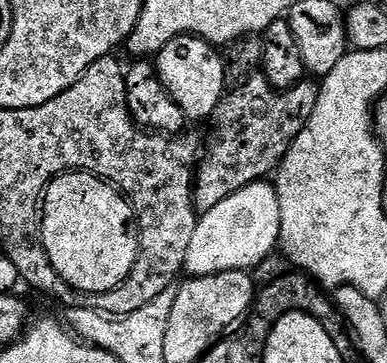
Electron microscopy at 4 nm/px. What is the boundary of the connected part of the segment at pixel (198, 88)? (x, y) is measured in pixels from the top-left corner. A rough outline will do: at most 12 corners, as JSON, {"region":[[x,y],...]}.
{"region":[[196,35],[158,52],[160,81],[187,120],[228,90],[223,52]]}

